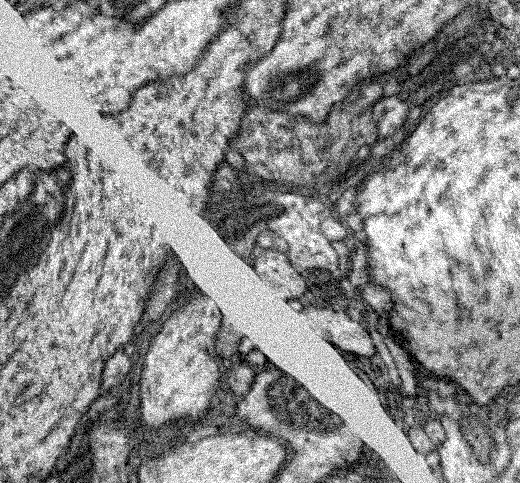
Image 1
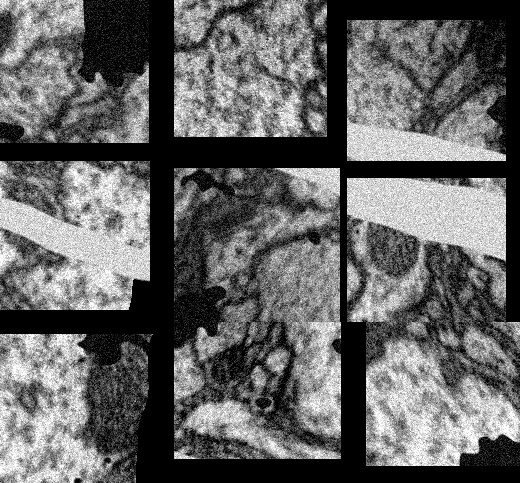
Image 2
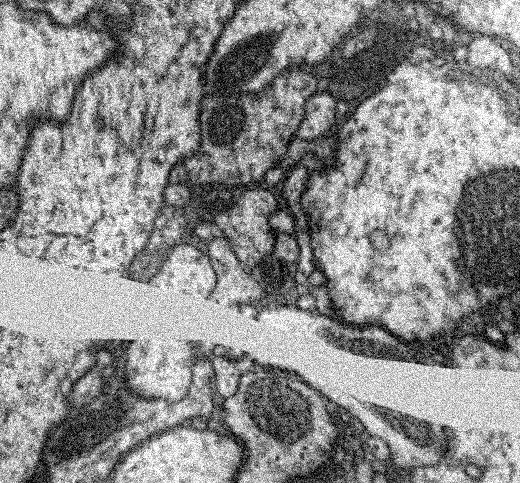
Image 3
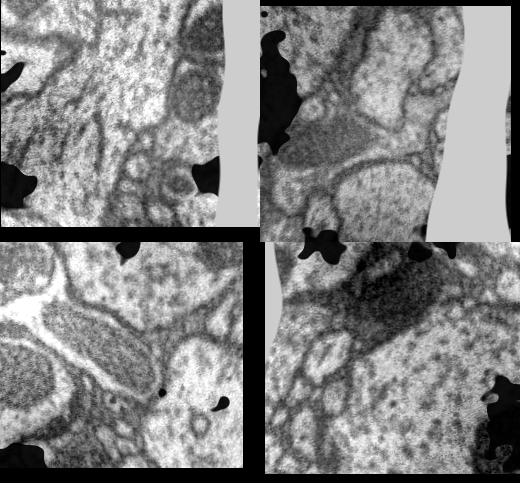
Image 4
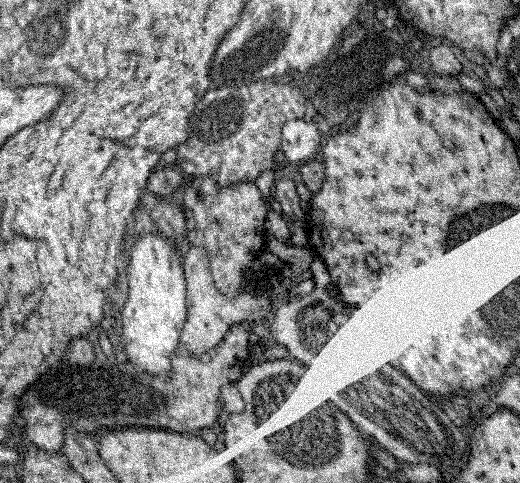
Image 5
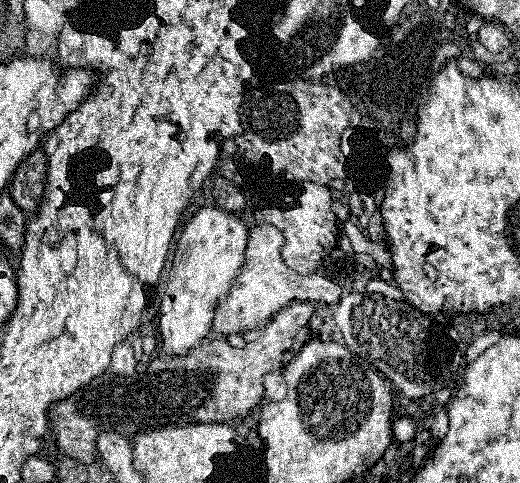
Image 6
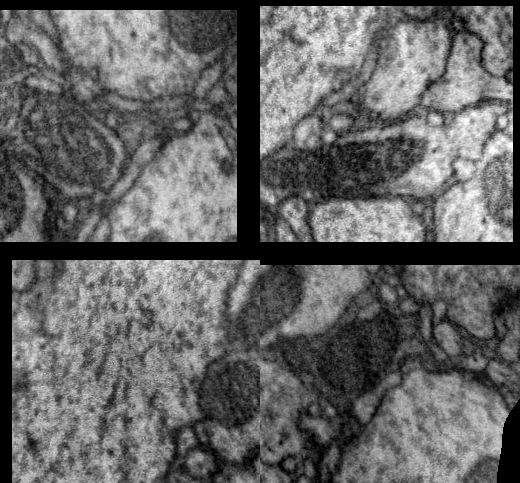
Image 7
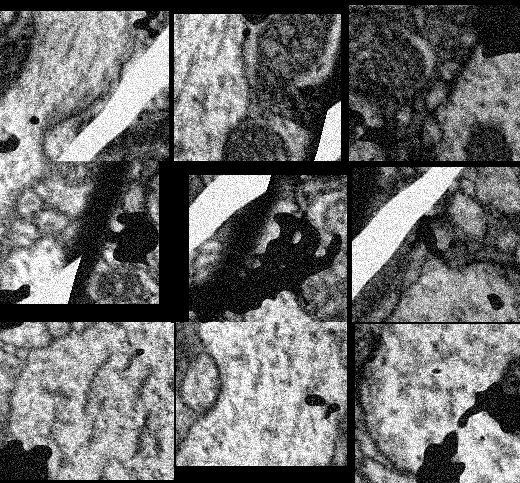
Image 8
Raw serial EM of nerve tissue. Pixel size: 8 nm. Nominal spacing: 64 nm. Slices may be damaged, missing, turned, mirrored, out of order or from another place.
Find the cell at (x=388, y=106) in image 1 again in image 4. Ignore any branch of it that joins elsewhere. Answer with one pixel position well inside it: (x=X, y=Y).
(x=329, y=355)

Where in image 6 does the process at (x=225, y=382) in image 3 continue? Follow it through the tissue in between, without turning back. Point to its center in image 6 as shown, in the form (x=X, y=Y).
(x=277, y=389)

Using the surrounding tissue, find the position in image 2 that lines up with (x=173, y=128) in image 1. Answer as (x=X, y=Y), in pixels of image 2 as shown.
(x=248, y=67)

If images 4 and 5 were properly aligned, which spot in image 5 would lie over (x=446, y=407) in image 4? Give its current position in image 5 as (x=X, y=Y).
(x=419, y=198)

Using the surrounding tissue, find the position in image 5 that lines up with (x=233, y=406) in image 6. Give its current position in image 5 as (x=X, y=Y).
(x=200, y=418)

